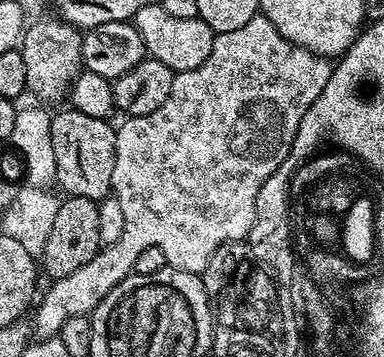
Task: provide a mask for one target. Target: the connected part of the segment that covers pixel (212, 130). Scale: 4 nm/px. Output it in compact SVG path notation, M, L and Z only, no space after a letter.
M265 16L248 20L248 24L244 24L244 28L235 28L233 32L215 34L212 52L208 56L208 60L204 60L204 64L200 64L200 68L177 71L172 80L172 92L168 92L168 100L164 100L164 104L160 104L160 108L156 108L156 112L148 112L148 116L127 117L126 123L122 127L120 125L117 127L116 164L112 168L110 188L112 197L120 200L120 208L124 212L124 232L120 235L120 240L116 240L116 244L103 246L96 256L92 256L92 260L88 260L88 264L84 264L84 268L76 268L76 272L72 272L72 276L56 278L49 283L50 287L46 290L46 296L43 300L41 297L40 303L37 305L36 311L38 310L38 312L34 318L32 316L33 333L39 339L52 338L58 335L60 328L64 328L64 320L77 314L87 316L93 314L95 308L100 304L100 300L104 300L104 296L108 296L108 292L112 292L112 288L116 288L116 284L120 284L120 280L124 280L129 274L134 273L136 256L140 256L140 252L144 252L144 248L153 246L161 248L167 263L173 269L201 275L203 270L211 265L213 255L226 246L225 242L238 242L242 237L245 239L254 226L256 192L260 192L264 180L268 180L268 176L272 176L272 172L276 172L276 168L280 168L280 164L284 164L284 156L288 156L288 152L292 148L292 140L296 140L296 128L300 128L300 120L304 116L304 112L308 112L308 108L312 108L316 96L320 96L320 92L324 92L324 84L328 84L331 69L331 59L292 44L284 36L280 36L280 32L276 32L272 20L268 20Z

